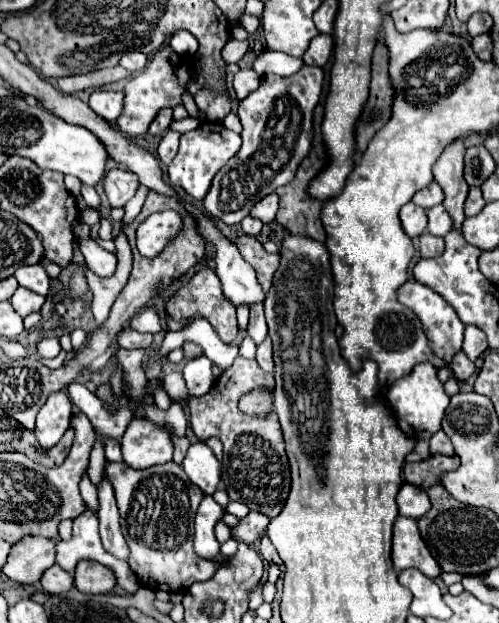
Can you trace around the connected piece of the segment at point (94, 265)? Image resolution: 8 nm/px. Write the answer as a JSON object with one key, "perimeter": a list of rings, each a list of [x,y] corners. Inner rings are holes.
{"perimeter":[[[92,238],[80,240],[80,252],[84,254],[86,266],[98,276],[112,276],[116,270],[116,254],[100,248]]]}

